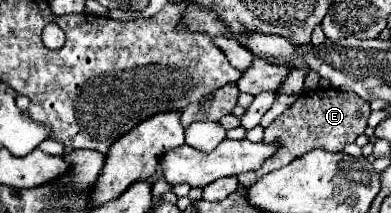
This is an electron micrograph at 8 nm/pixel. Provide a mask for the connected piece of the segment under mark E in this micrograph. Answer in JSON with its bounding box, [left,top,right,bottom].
[238,88,370,188]

